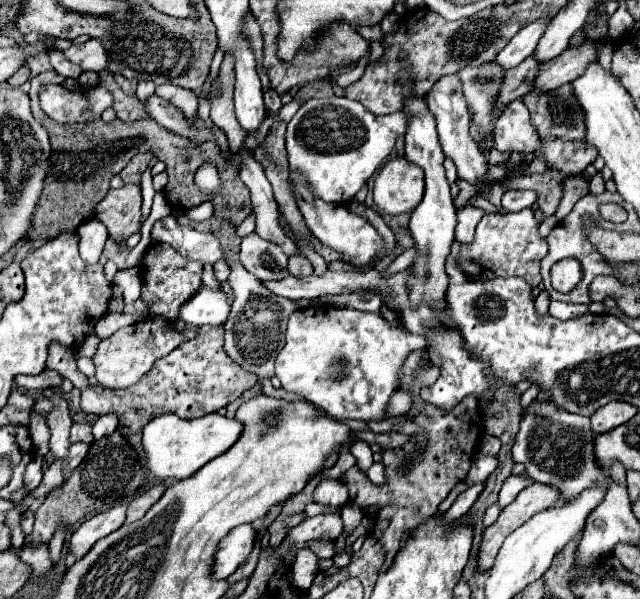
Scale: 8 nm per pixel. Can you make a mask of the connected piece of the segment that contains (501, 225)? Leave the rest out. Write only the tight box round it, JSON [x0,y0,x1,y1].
[457,208,549,286]

